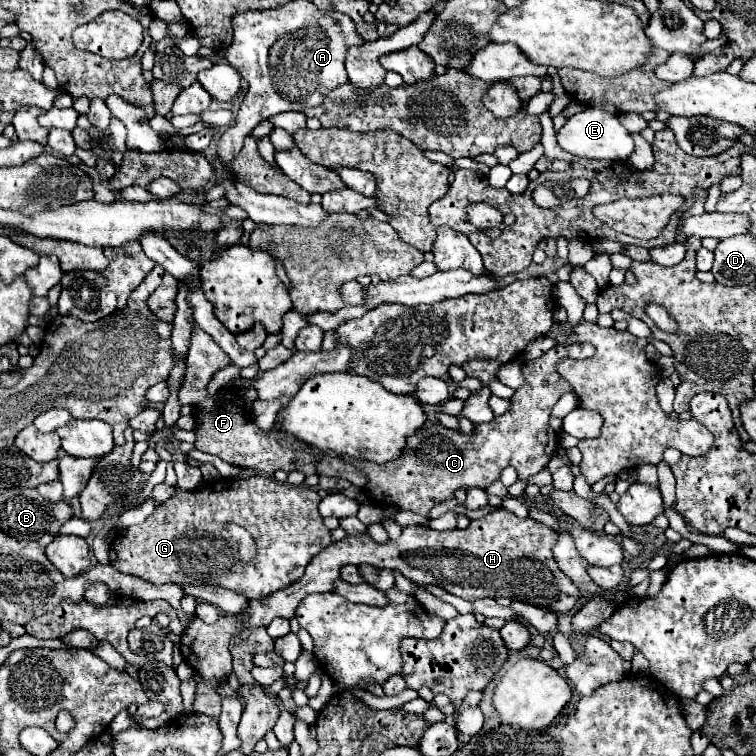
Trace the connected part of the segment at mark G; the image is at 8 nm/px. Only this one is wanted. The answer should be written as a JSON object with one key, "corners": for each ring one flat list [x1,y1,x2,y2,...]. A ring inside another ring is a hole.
{"corners":[[254,476,254,478,218,478,214,482,204,484,200,490,184,492,178,488,174,498,166,504,158,506,150,518,140,526,130,526,118,532,118,538,110,544,110,564,124,574,138,576,150,584,216,584,222,588,230,588,246,598,262,598,278,588,286,588,294,584,298,576,304,574,304,568,310,564,320,550,332,544,330,530,322,524,322,516,318,512,320,496,314,488,308,486,292,486,280,484,272,476],[224,524,240,524,246,528,256,542,256,556,252,562,244,564,236,546,232,544,228,530]]}

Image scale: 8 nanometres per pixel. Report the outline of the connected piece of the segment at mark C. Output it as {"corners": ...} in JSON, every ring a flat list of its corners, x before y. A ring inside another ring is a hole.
{"corners":[[556,344,538,360,524,362,524,384,510,398,508,412,488,424,478,424,474,436,468,436,464,432,452,432,442,424,430,424,422,426,416,436,408,438,404,454,398,460,386,464,356,458,346,460,368,476,366,492,372,500,380,502,382,494,382,500,388,502,390,498,390,502,400,510,410,510,422,516,428,514,428,510,438,502,438,498,440,502,452,498,454,492,462,486,488,488,494,480,500,478,500,472,506,466,514,466,518,478,526,480,546,468,546,464,554,456,558,448,558,436,550,428,550,410,562,394,572,392,572,386,556,374,554,364,560,358,586,359,594,353,592,344]]}

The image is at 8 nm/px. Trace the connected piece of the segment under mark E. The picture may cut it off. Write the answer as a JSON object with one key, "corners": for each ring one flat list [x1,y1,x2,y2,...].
{"corners":[[586,108,560,128,556,140,564,152,580,158,596,158,596,160,626,160,634,152,634,142,628,130,618,122,618,118,602,108]]}

